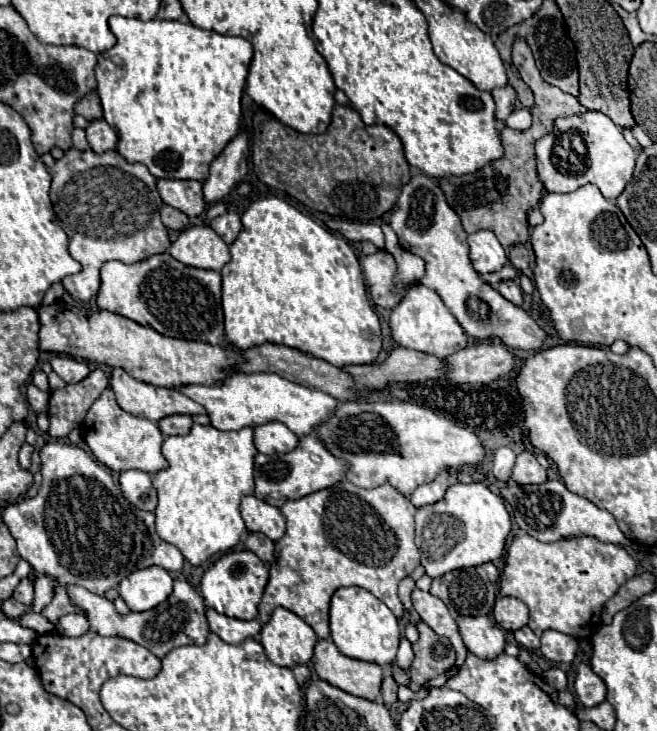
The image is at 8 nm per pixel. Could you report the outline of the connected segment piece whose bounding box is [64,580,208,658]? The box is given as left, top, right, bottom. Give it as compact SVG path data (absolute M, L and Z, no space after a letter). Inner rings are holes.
M174 580L174 590L170 598L164 604L158 604L156 608L148 612L130 612L128 616L120 616L114 608L114 604L106 596L96 596L94 592L88 592L86 588L68 584L64 586L72 604L76 604L84 616L90 622L90 630L100 634L100 636L120 636L126 640L132 640L144 648L148 648L152 654L158 658L164 658L170 650L186 644L204 644L206 634L208 634L208 622L206 622L206 606L202 596L186 582L186 580ZM202 622L204 622L204 632L202 632ZM170 642L170 650L168 650Z

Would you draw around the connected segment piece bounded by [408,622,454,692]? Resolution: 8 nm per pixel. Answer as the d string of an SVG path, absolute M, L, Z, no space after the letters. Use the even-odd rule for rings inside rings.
M416 622L416 628L420 632L420 640L412 646L414 662L408 672L408 688L412 688L414 692L418 692L422 684L446 672L454 664L454 648L450 640L444 640L444 636L436 636L436 632L432 632L432 628L428 628L428 624L424 622Z

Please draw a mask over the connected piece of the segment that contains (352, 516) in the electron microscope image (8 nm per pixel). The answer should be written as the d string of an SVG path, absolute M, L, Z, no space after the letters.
M340 480L338 484L308 494L298 500L288 500L282 508L286 518L286 534L276 542L276 562L270 566L270 580L264 590L264 596L258 604L258 622L266 624L274 608L282 606L298 614L308 622L318 638L330 638L328 628L328 608L330 596L340 586L360 586L380 598L398 618L404 612L404 606L398 598L398 584L408 574L420 566L420 552L414 544L414 512L416 508L390 484L376 488L358 488L350 480Z

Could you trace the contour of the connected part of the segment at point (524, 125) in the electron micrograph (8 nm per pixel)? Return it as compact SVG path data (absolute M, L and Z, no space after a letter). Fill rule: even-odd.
M526 108L514 110L506 120L506 126L512 130L528 130L530 124L532 124L532 114Z

